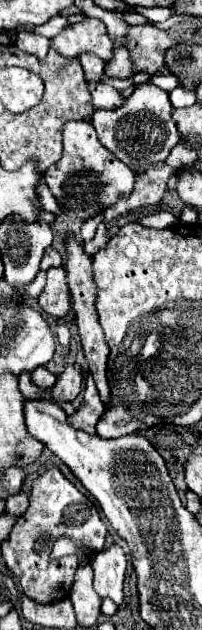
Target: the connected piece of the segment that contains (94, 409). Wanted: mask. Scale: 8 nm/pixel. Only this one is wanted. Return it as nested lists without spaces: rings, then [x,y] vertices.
[[[87,375],[85,379],[85,395],[83,395],[83,405],[69,417],[69,423],[77,429],[83,429],[89,435],[95,435],[95,425],[103,417],[105,405],[99,399],[97,387],[93,383],[93,377]]]

